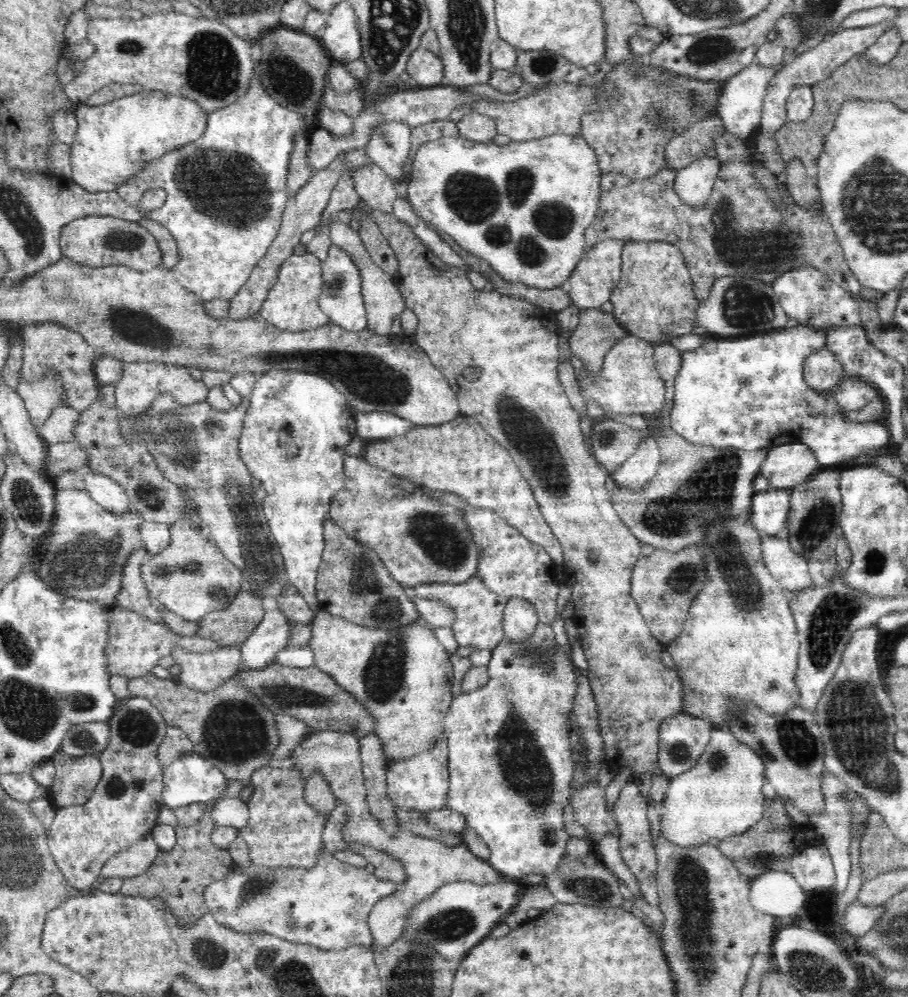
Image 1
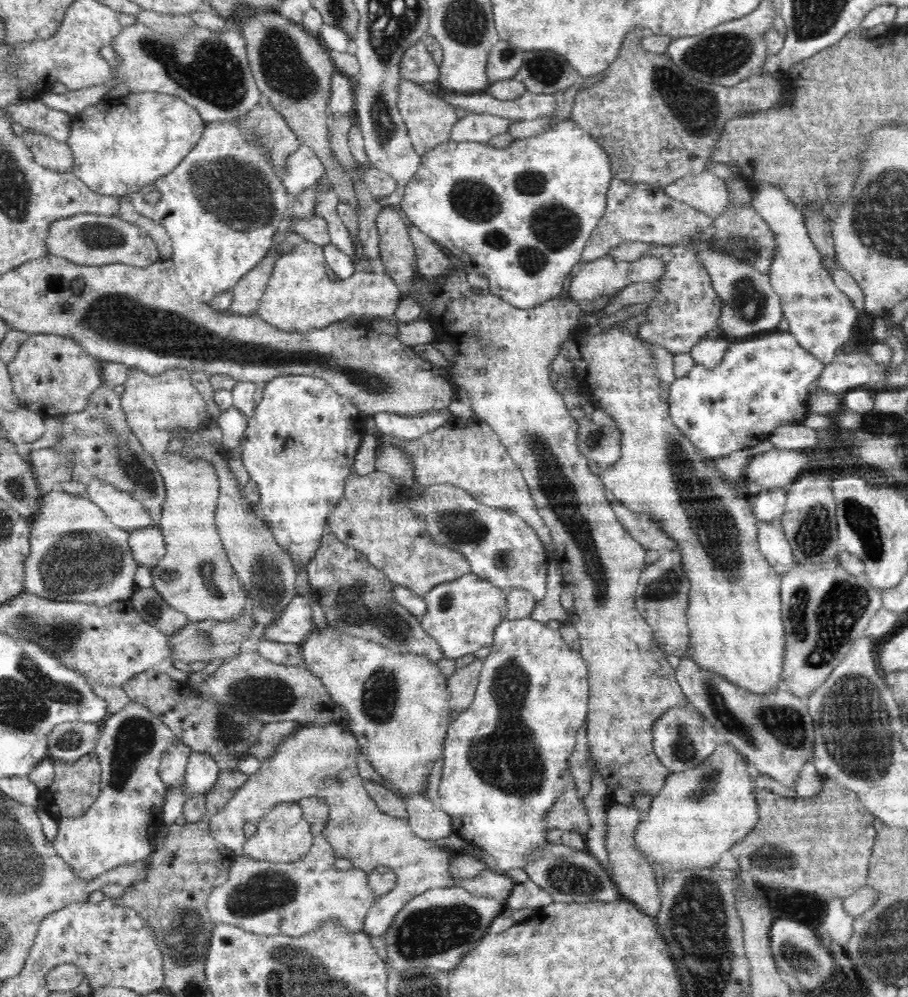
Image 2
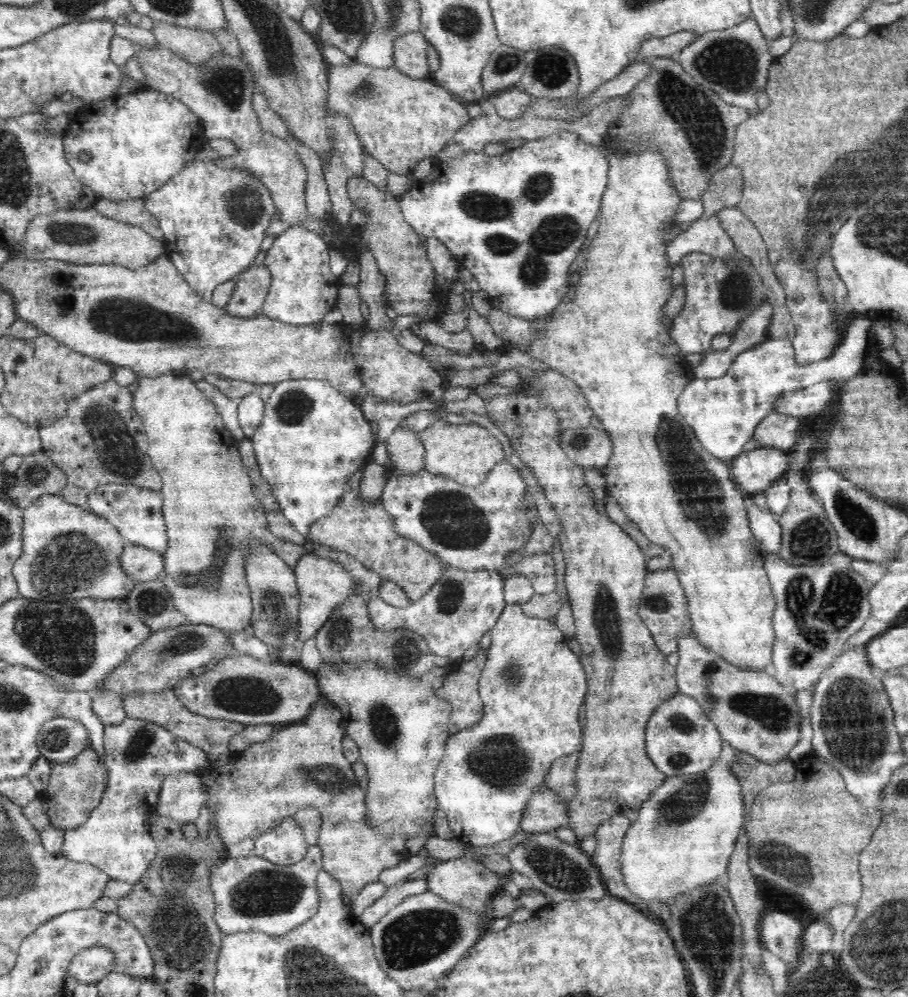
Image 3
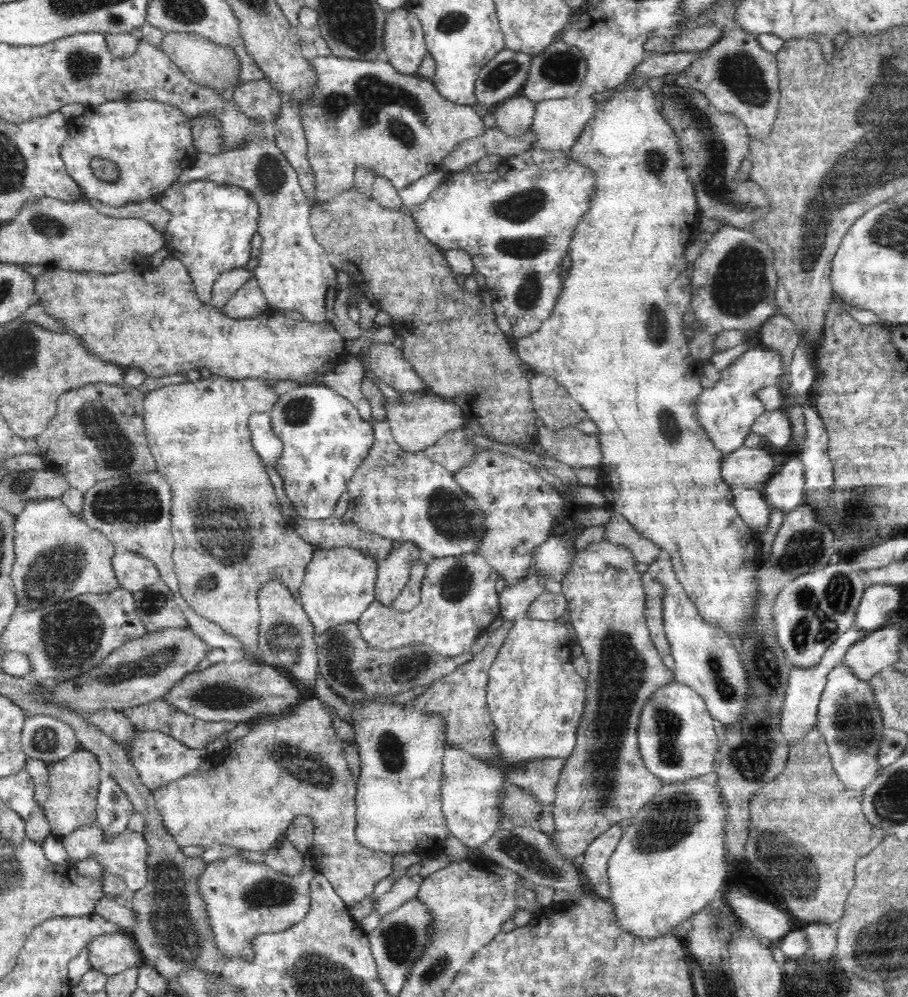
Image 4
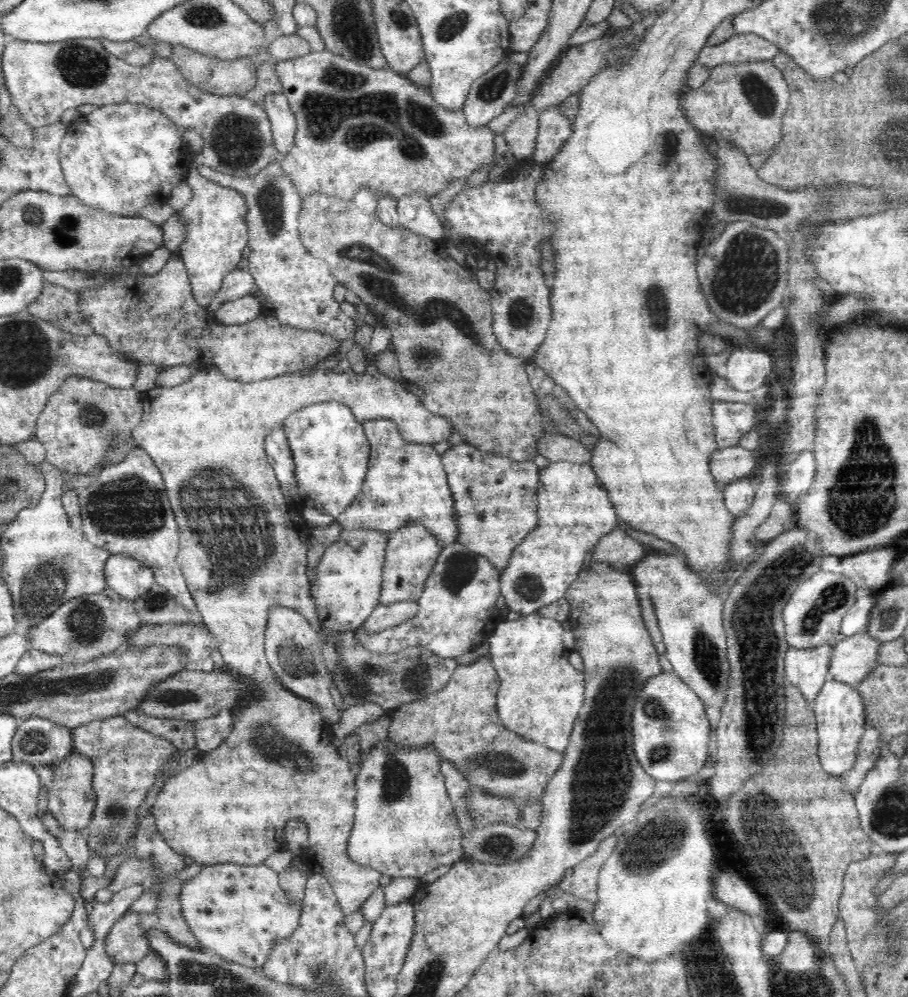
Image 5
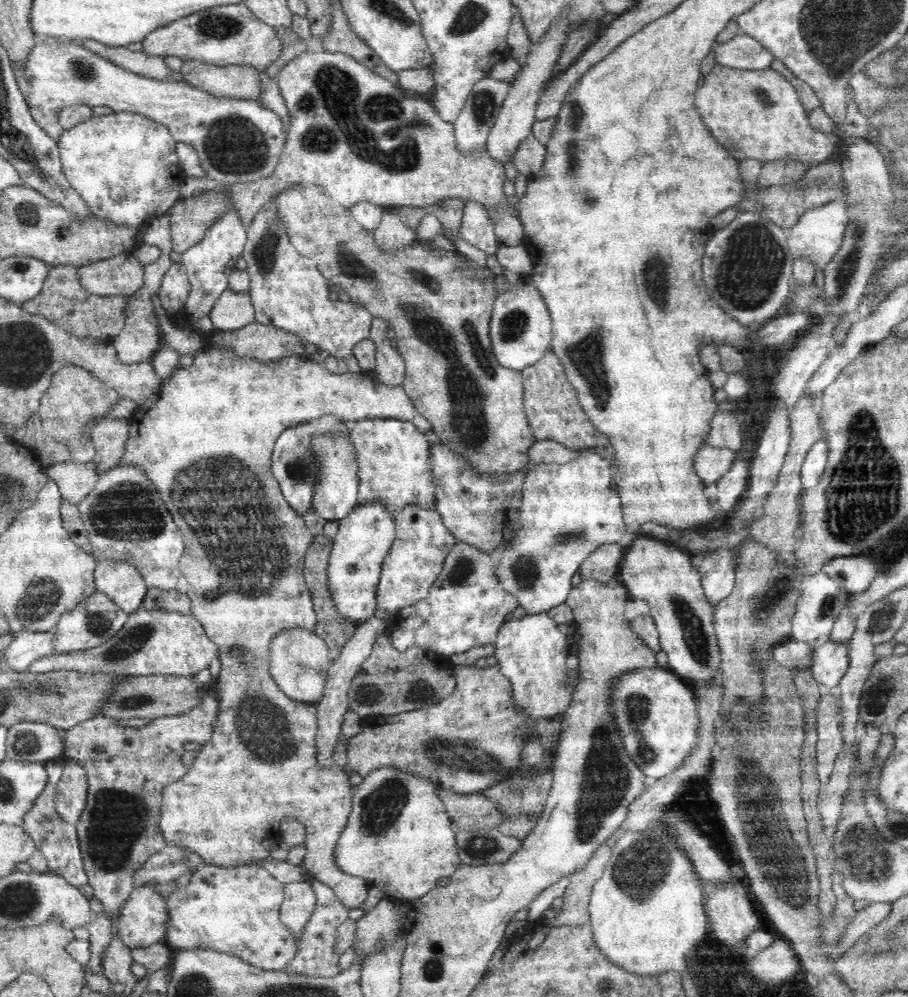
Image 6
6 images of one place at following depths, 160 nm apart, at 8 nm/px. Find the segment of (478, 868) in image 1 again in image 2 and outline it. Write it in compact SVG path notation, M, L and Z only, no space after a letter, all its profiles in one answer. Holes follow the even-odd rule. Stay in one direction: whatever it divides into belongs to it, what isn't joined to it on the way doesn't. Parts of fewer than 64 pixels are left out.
M334 722L320 726L303 724L282 739L276 746L276 752L261 759L261 766L256 773L250 775L244 786L236 789L223 810L212 817L209 827L212 837L240 856L247 840L244 826L248 822L257 824L264 814L268 814L278 804L298 803L306 796L317 796L326 800L329 806L329 822L321 834L331 844L336 857L347 858L352 868L359 868L368 875L387 868L396 873L394 892L378 897L373 904L378 908L370 907L367 912L363 926L366 934L382 936L398 911L411 898L436 888L461 886L474 896L487 896L505 904L517 884L513 878L492 872L487 867L476 878L453 880L449 876L449 864L457 856L454 852L436 847L430 840L418 838L412 832L408 819L390 816L378 808L365 789L364 778L358 773L356 754L359 752L360 745L348 729Z

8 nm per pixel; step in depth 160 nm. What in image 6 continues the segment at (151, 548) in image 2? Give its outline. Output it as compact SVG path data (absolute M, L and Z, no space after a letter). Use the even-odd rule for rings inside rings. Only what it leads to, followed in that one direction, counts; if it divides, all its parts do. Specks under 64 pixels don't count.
M99 558L94 578L96 590L109 596L128 615L142 606L148 586L135 566Z

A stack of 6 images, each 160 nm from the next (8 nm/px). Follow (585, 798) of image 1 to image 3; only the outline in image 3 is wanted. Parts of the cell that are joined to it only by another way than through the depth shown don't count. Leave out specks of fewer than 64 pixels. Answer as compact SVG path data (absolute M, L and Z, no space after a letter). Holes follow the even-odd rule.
M550 790L531 794L522 811L519 828L528 833L551 833L568 824L566 801Z

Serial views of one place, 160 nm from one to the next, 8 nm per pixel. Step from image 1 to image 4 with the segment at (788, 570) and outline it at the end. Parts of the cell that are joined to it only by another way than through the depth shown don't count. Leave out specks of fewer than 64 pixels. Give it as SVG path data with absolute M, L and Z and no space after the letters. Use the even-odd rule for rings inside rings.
M749 486L735 489L734 507L752 530L761 535L767 532L772 508L765 502L762 489Z

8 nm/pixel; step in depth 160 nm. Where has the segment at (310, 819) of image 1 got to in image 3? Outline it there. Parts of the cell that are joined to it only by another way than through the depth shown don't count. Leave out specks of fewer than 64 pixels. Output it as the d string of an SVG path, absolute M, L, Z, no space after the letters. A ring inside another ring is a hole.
M288 816L282 824L256 838L254 855L280 866L290 866L300 862L308 848L302 827L294 816Z

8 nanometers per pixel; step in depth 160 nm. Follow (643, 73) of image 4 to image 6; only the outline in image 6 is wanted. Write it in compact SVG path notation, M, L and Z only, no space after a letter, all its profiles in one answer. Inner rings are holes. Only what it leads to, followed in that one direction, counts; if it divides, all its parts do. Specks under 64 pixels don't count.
M740 34L726 43L718 43L715 51L716 64L742 70L768 69L774 62L774 55L757 40Z

